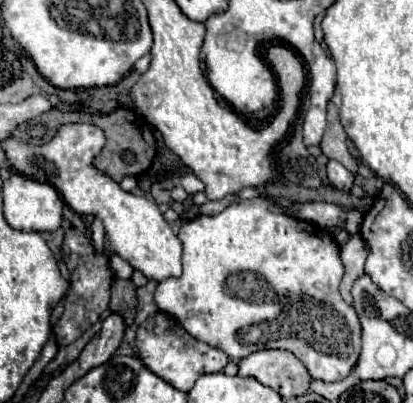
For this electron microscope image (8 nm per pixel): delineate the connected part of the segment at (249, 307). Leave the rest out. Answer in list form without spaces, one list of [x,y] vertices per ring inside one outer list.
[[[252,198],[252,200],[244,200],[240,204],[230,204],[228,208],[224,208],[220,214],[214,214],[214,216],[196,216],[194,220],[190,222],[184,222],[182,228],[178,230],[178,238],[184,246],[184,252],[182,252],[182,274],[178,278],[164,278],[162,282],[158,282],[156,286],[156,304],[162,312],[170,314],[176,318],[176,322],[190,334],[194,336],[196,340],[200,342],[206,342],[214,348],[220,348],[222,352],[226,352],[230,358],[234,360],[242,360],[246,356],[250,356],[252,352],[258,352],[258,350],[264,350],[264,348],[282,348],[282,350],[288,350],[292,352],[304,366],[306,370],[310,372],[312,378],[320,378],[324,382],[338,382],[338,380],[344,380],[352,368],[356,366],[358,362],[358,354],[360,354],[360,322],[358,322],[358,314],[352,306],[348,306],[340,292],[338,292],[338,286],[340,286],[340,280],[342,280],[342,274],[344,274],[344,264],[340,260],[340,246],[336,240],[332,240],[334,236],[326,230],[320,230],[318,226],[310,226],[308,222],[302,222],[298,218],[292,218],[292,216],[284,216],[284,214],[274,214],[270,212],[270,202],[266,198]]]

